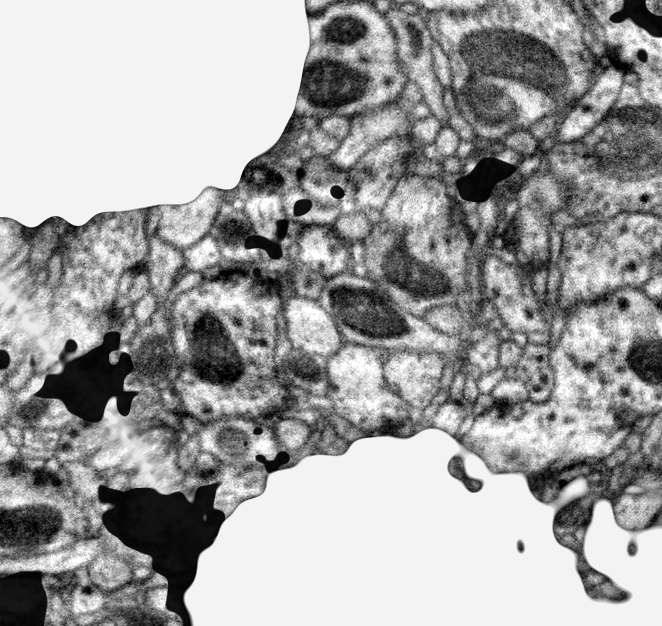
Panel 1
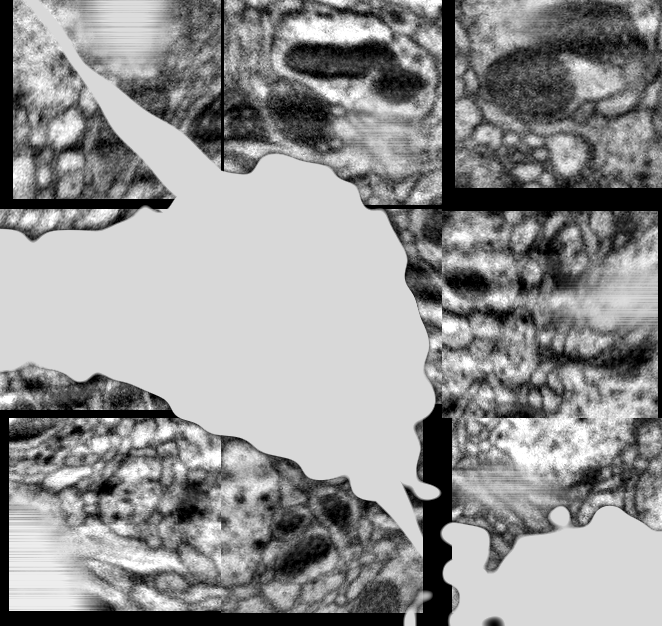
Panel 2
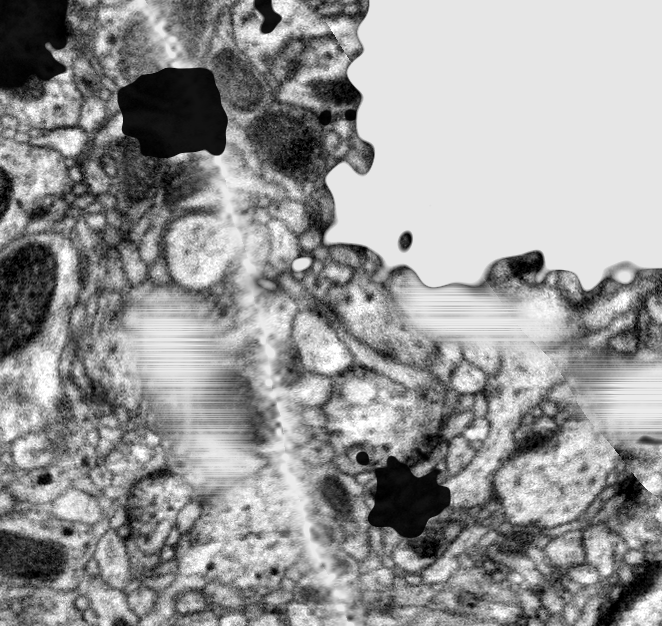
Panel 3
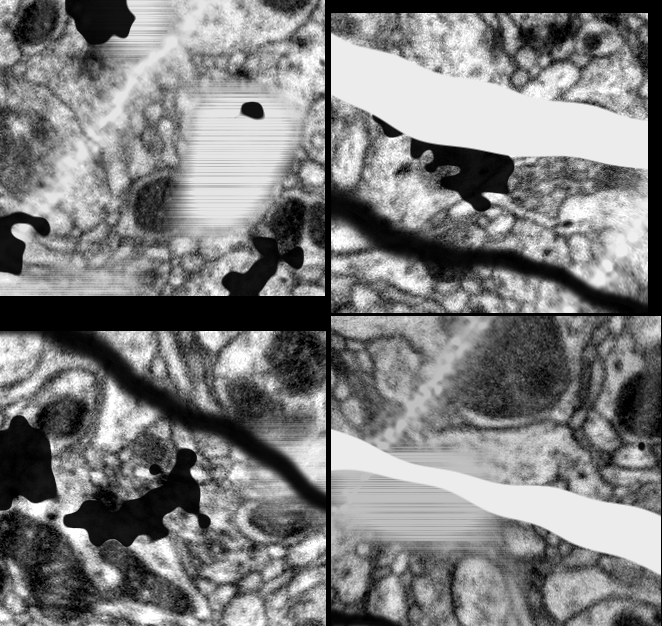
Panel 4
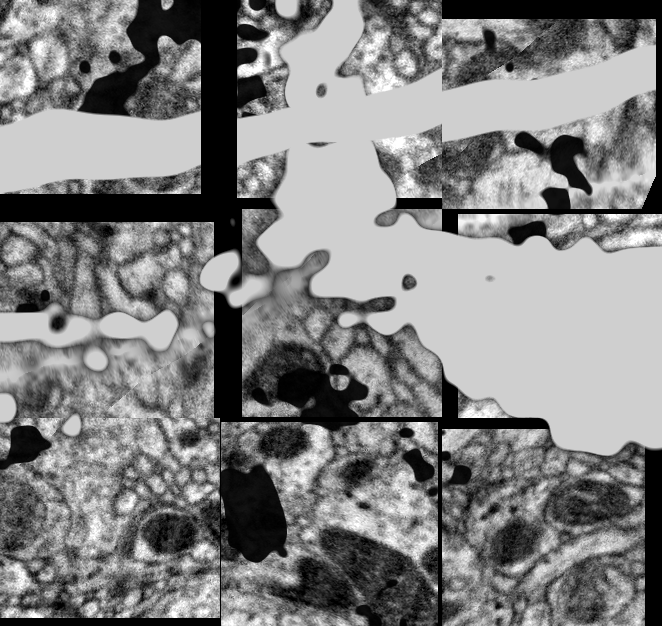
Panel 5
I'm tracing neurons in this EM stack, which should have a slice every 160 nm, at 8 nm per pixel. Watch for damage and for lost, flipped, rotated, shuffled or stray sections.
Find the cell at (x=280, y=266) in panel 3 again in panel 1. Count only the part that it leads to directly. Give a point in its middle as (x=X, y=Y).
(x=265, y=212)

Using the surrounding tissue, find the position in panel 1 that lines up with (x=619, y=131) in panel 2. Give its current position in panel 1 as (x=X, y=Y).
(x=562, y=161)

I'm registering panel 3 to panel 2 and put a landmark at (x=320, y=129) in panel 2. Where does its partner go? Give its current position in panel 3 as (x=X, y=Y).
(x=308, y=158)

